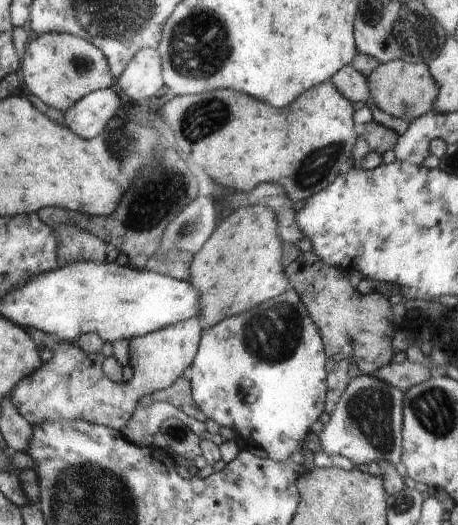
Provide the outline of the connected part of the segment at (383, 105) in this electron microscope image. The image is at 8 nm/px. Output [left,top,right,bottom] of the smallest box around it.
[366,59,440,123]

